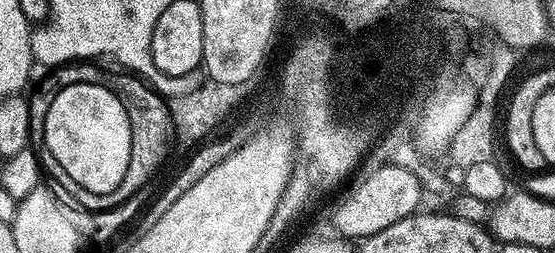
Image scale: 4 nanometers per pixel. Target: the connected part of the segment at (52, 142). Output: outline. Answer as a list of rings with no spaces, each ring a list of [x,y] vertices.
[[[102,83],[64,86],[48,108],[40,141],[72,184],[78,185],[81,191],[94,192],[96,196],[115,192],[128,170],[132,146],[128,116],[117,96]]]

